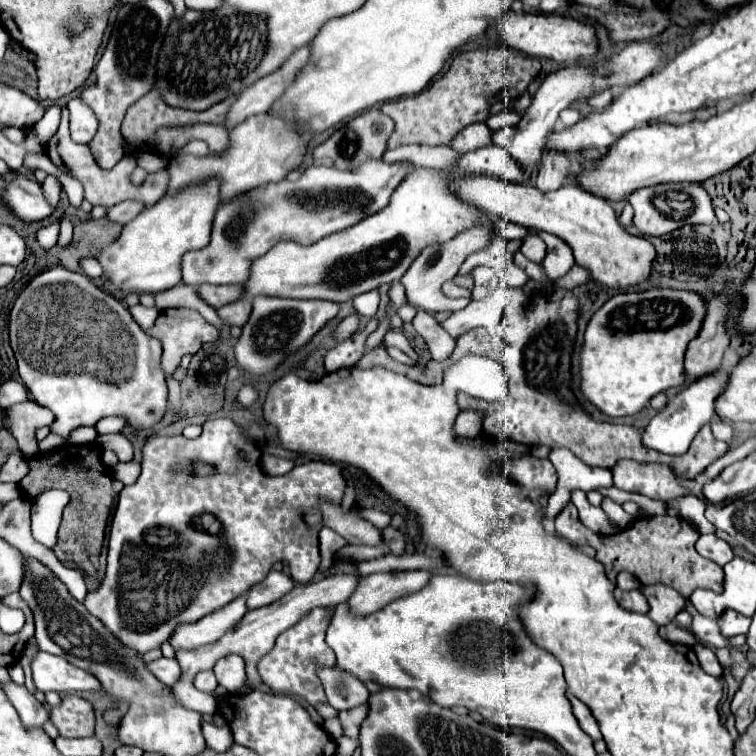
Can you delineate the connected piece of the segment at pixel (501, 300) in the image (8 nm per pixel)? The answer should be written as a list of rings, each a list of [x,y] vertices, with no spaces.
[[[499,292],[489,294],[483,300],[471,300],[471,304],[459,312],[453,312],[441,326],[453,336],[461,336],[473,328],[491,328],[501,320],[507,298]]]

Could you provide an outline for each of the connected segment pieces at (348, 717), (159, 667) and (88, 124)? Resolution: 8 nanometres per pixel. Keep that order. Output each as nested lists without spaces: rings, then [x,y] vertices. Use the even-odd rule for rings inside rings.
[[[367,704],[345,710],[345,712],[339,712],[339,722],[341,722],[341,728],[343,728],[343,736],[355,738],[359,734],[363,716],[367,716]]]
[[[161,656],[159,660],[153,660],[147,664],[147,668],[167,686],[173,686],[181,678],[181,668],[175,658],[165,658]]]
[[[71,98],[69,104],[69,128],[71,128],[71,140],[77,144],[87,144],[91,136],[97,132],[97,120],[91,108],[87,108],[77,98]]]

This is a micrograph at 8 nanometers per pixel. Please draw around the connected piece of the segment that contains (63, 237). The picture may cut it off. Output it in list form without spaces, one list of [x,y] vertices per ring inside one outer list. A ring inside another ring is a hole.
[[[63,218],[61,220],[61,230],[59,230],[57,246],[65,246],[67,242],[71,242],[71,236],[73,236],[73,224],[71,224],[69,218]]]

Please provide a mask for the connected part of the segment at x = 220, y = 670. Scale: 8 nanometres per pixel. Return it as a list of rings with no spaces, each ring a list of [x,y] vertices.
[[[225,656],[221,658],[213,668],[217,680],[221,686],[227,688],[227,692],[235,692],[245,682],[245,662],[241,656]]]

